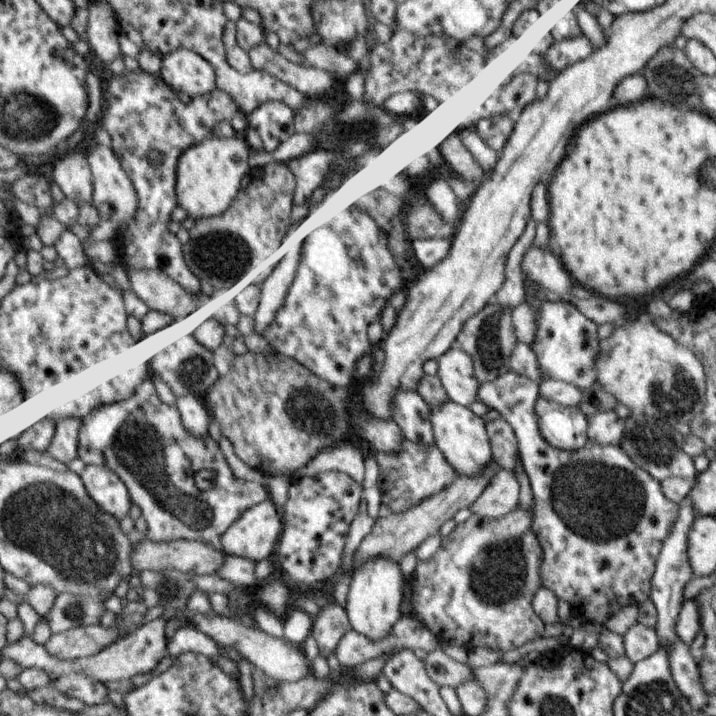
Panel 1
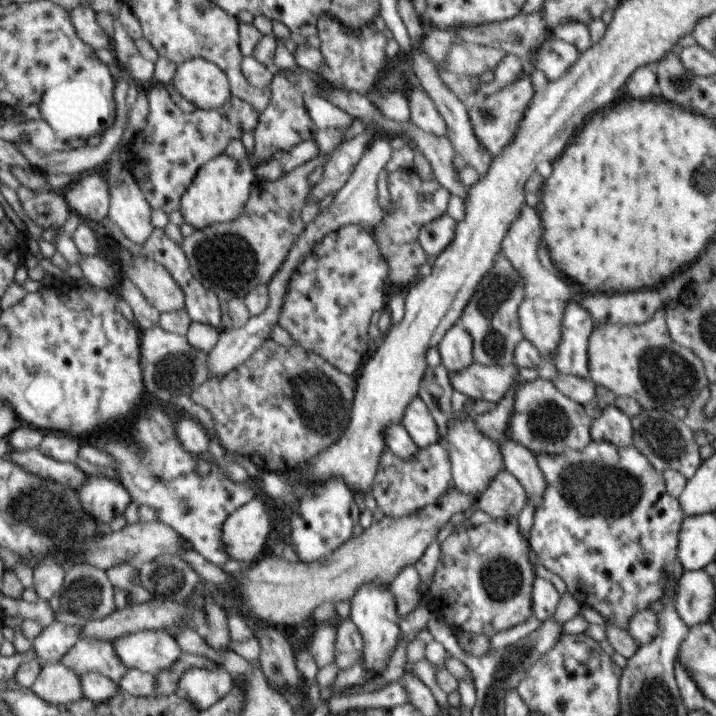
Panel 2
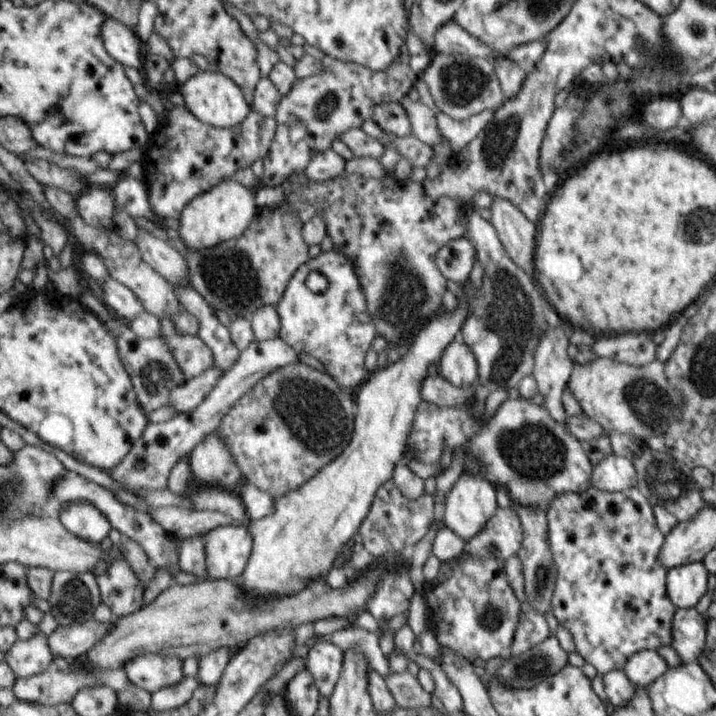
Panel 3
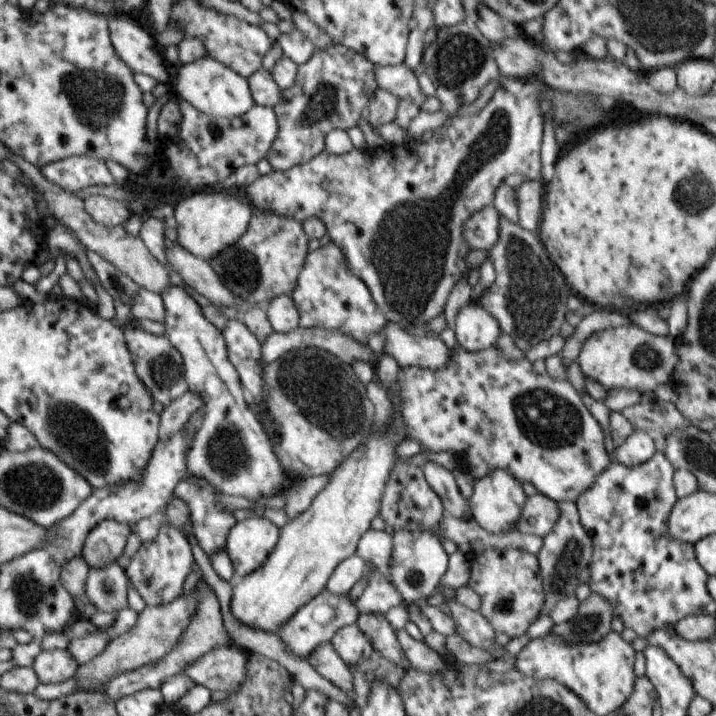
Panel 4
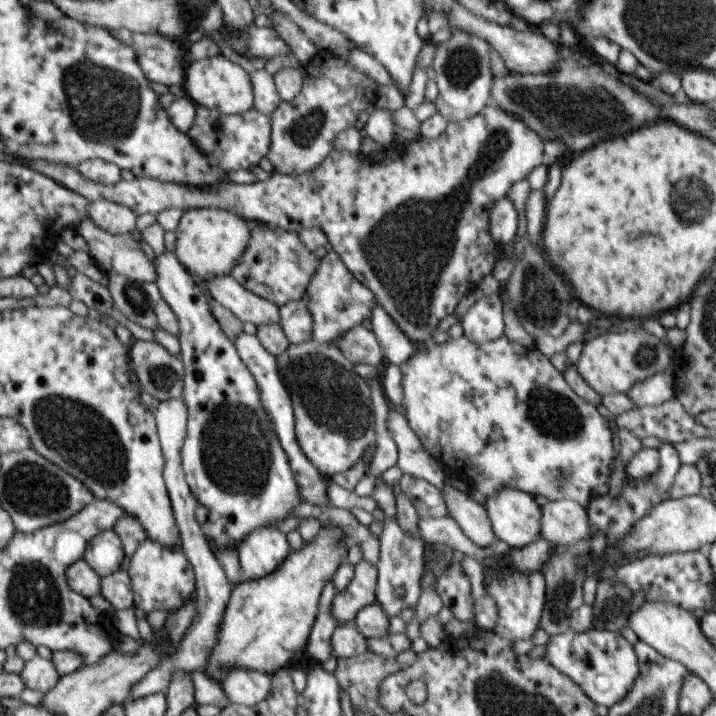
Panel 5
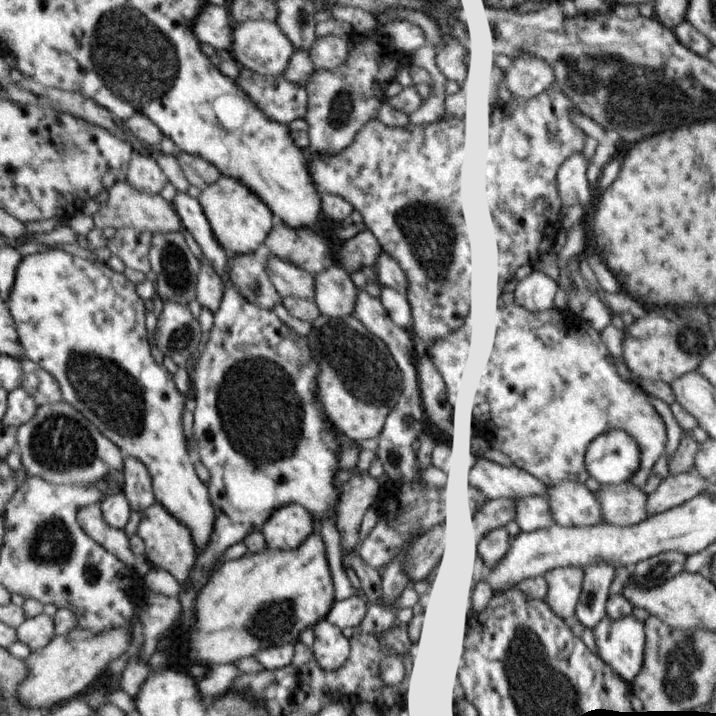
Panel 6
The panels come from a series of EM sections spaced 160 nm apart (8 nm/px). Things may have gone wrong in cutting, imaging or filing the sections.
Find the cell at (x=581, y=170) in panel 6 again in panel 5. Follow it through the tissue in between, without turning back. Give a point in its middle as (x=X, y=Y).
(x=503, y=225)

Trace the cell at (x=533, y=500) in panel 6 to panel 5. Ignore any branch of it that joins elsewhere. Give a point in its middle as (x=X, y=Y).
(x=474, y=520)

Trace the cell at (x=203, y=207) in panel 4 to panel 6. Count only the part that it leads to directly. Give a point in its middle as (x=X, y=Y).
(x=241, y=222)

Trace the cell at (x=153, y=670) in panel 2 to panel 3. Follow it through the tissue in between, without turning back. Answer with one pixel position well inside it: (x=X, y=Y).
(x=151, y=673)

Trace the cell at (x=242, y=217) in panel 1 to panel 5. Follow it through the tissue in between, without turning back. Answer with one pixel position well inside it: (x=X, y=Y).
(x=277, y=266)

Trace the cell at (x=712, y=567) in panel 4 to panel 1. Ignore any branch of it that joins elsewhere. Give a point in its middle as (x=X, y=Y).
(x=706, y=540)

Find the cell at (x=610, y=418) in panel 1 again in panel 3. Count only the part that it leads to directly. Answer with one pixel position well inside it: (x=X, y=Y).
(x=615, y=474)

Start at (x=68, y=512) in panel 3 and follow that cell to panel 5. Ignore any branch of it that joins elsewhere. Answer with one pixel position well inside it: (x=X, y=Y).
(x=105, y=554)

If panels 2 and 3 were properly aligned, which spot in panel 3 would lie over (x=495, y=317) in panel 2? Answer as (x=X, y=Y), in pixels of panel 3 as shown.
(x=488, y=344)

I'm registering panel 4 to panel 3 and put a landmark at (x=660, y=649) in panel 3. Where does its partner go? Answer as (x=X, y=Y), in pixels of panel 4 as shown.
(x=684, y=612)

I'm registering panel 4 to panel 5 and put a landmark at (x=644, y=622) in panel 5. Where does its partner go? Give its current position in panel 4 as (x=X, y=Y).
(x=644, y=622)

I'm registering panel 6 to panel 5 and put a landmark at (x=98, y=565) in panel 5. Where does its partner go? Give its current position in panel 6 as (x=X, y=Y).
(x=109, y=516)

